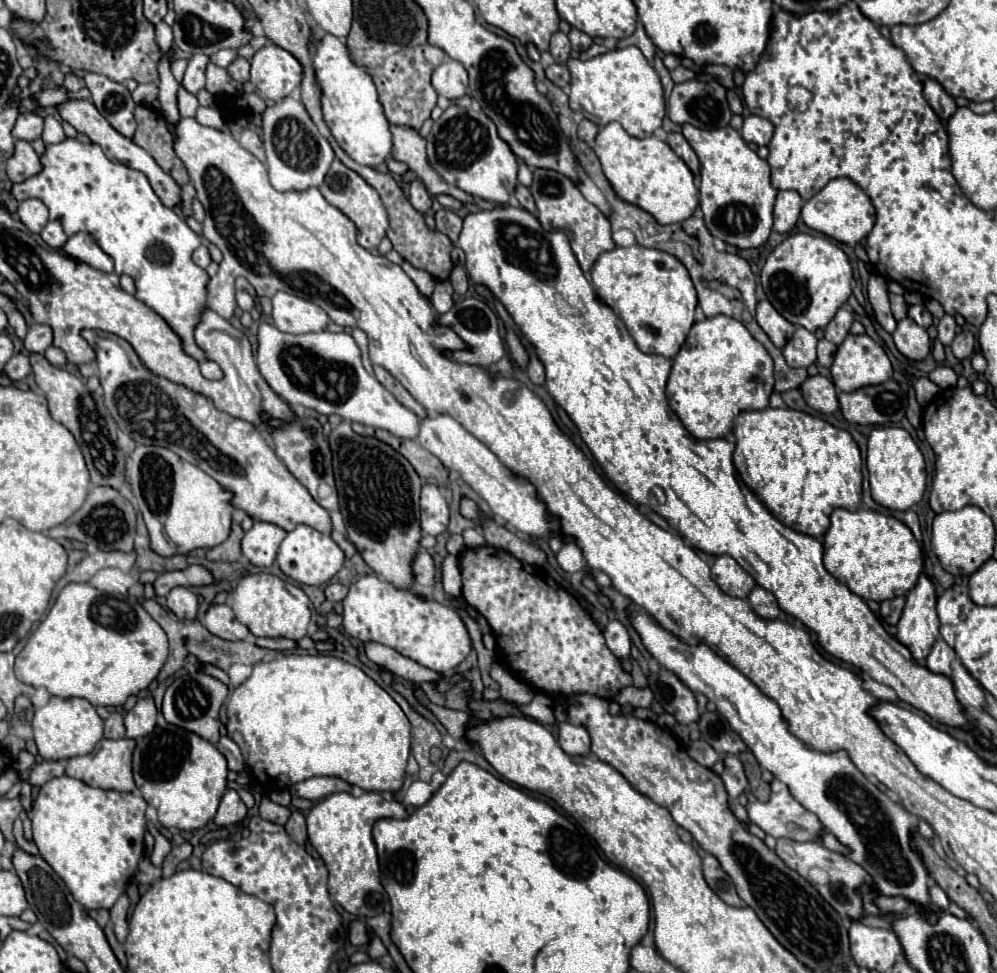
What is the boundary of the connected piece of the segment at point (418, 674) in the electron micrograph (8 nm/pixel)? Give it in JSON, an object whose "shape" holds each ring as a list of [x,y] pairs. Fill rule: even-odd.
{"shape":[[[366,642],[364,644],[364,650],[366,650],[366,656],[368,660],[372,660],[374,664],[390,670],[392,674],[408,680],[408,682],[414,682],[414,684],[422,684],[422,682],[434,682],[438,676],[438,672],[434,670],[428,670],[420,664],[416,664],[414,660],[398,654],[396,650],[384,646],[384,644],[378,644],[378,642]]]}

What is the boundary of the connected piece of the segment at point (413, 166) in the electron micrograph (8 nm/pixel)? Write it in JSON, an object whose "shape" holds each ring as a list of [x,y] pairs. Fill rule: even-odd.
{"shape":[[[390,126],[392,130],[392,138],[394,138],[394,158],[402,160],[408,164],[410,172],[404,174],[402,178],[406,182],[412,182],[416,178],[420,178],[430,194],[450,194],[454,198],[458,198],[460,202],[476,202],[480,208],[490,210],[494,208],[494,204],[486,202],[486,200],[476,200],[472,196],[468,196],[466,192],[462,192],[460,188],[444,182],[436,170],[428,164],[426,160],[426,140],[412,128],[402,128],[402,126]]]}

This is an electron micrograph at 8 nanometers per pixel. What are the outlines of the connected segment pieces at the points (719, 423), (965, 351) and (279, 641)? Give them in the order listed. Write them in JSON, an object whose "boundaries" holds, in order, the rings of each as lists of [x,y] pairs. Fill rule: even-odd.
{"boundaries":[[[[730,316],[694,322],[684,346],[672,360],[666,396],[684,428],[700,438],[724,438],[742,410],[764,410],[774,388],[774,364],[766,348],[752,338],[746,326]]],[[[962,330],[960,334],[956,334],[956,338],[950,344],[950,348],[952,348],[954,356],[960,358],[960,360],[972,356],[972,352],[974,352],[974,334],[968,332],[968,330]]],[[[256,638],[254,642],[258,646],[270,648],[270,650],[294,650],[294,648],[298,648],[298,644],[294,640],[288,640],[288,638]]]]}

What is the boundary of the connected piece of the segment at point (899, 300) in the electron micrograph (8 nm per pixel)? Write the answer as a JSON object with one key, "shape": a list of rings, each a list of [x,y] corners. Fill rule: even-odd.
{"shape":[[[888,294],[888,296],[890,296],[890,308],[892,308],[894,318],[902,320],[902,318],[906,316],[906,312],[908,312],[908,306],[906,306],[904,298],[902,298],[902,296],[898,296],[898,294]]]}

